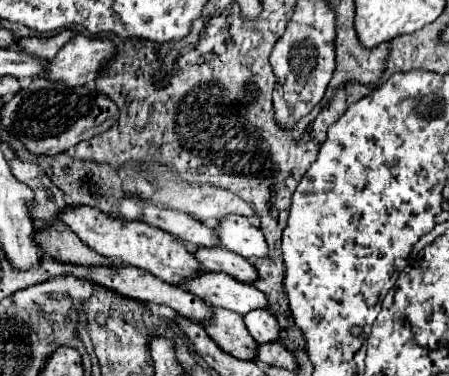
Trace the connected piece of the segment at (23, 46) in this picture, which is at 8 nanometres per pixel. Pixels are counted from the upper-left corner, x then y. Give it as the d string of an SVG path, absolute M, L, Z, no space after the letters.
M63 30L63 32L59 32L55 36L47 36L47 38L45 36L41 36L41 38L37 38L37 36L19 38L17 48L39 58L39 60L51 60L59 52L59 48L63 48L73 36L75 34L71 30Z

